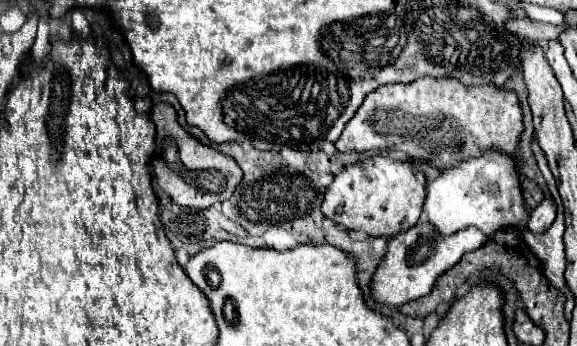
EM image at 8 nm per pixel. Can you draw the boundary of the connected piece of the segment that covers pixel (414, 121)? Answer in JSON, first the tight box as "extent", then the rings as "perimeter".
{"extent":[334,78,522,170],"perimeter":[[[418,78],[410,84],[386,84],[368,94],[334,146],[340,152],[392,150],[416,160],[430,160],[444,170],[448,162],[472,158],[472,154],[480,154],[488,146],[500,146],[500,150],[516,154],[520,134],[522,112],[512,90],[502,90],[494,84],[468,88],[452,78]]]}

